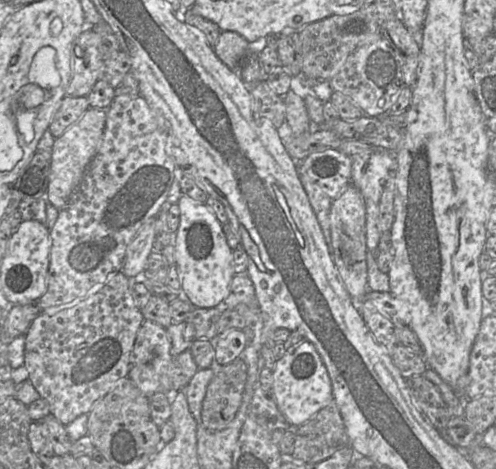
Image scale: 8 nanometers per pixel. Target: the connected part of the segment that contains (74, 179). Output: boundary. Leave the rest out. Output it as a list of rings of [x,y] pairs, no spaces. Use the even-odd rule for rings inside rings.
[[[88,108],[81,118],[58,138],[55,138],[49,166],[48,202],[55,208],[64,208],[79,186],[84,173],[101,143],[106,124],[106,110]]]

